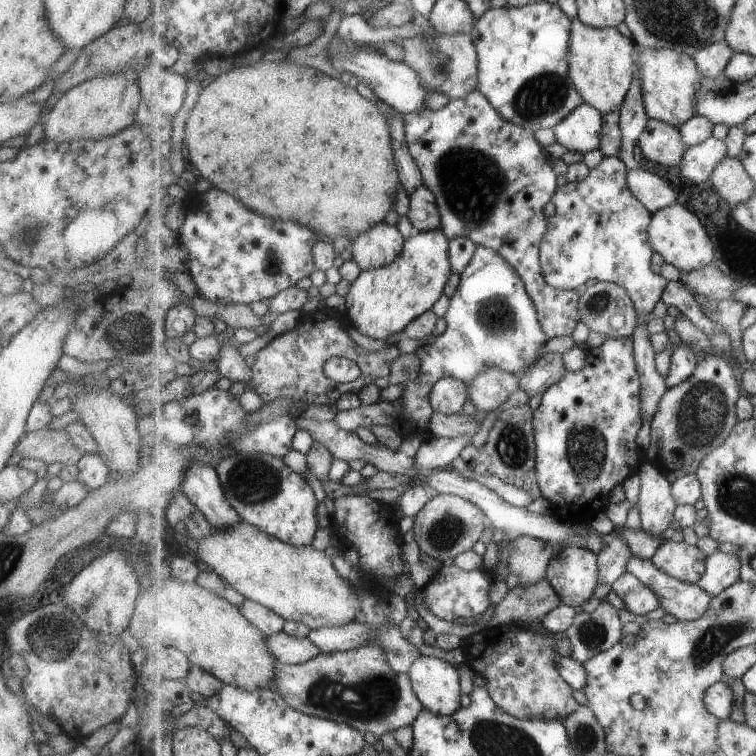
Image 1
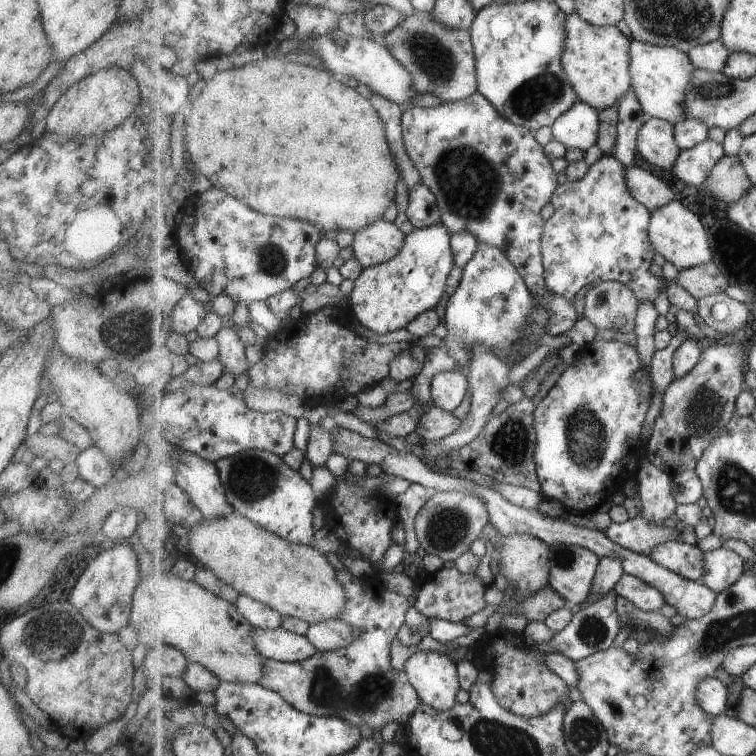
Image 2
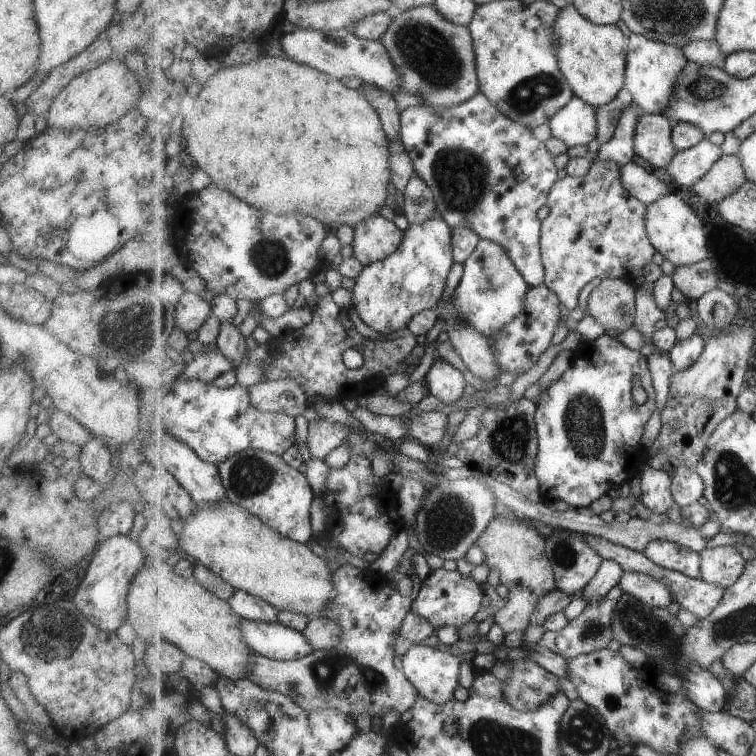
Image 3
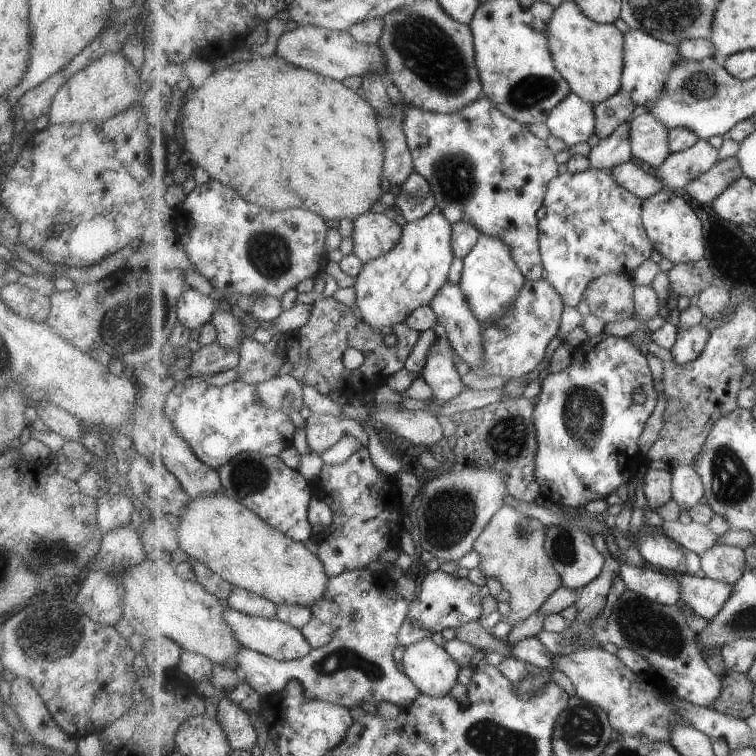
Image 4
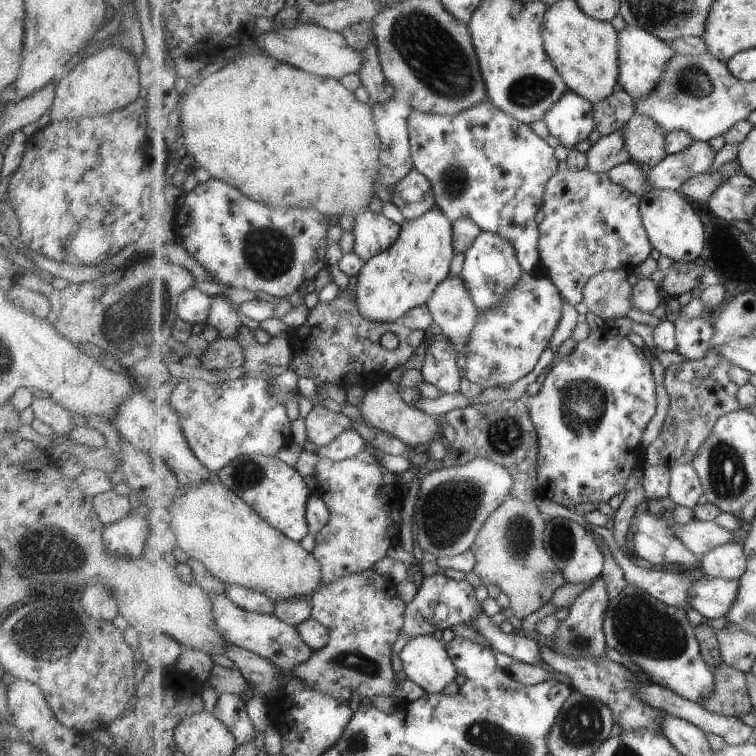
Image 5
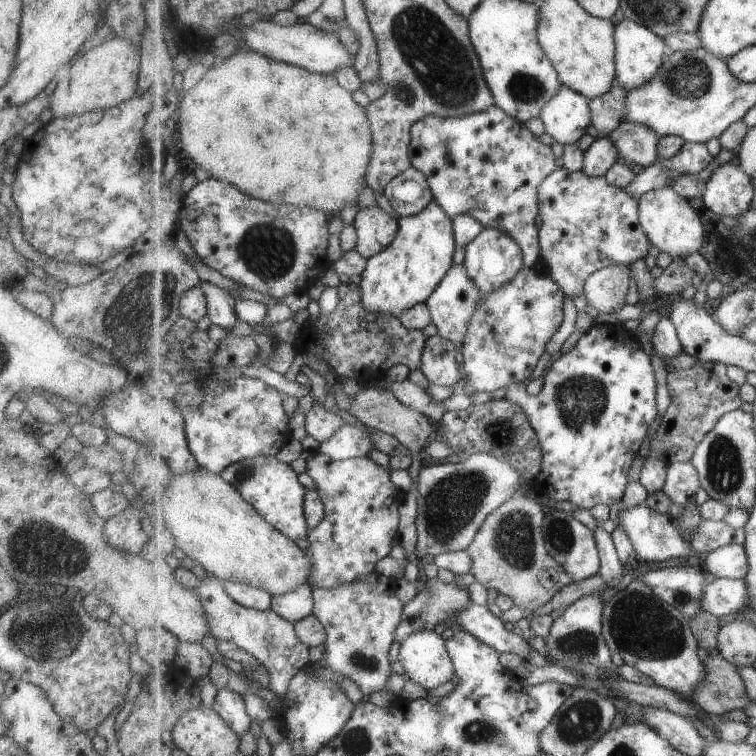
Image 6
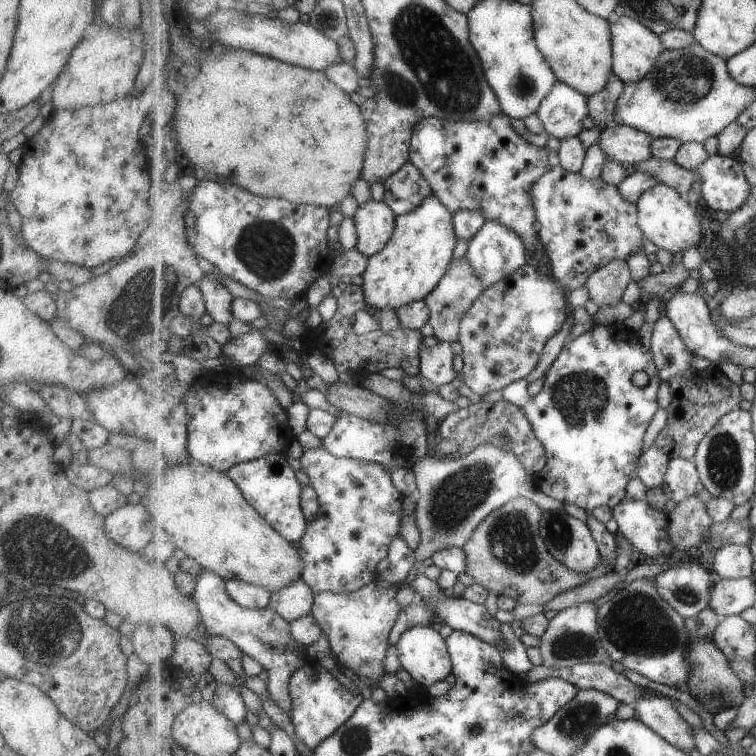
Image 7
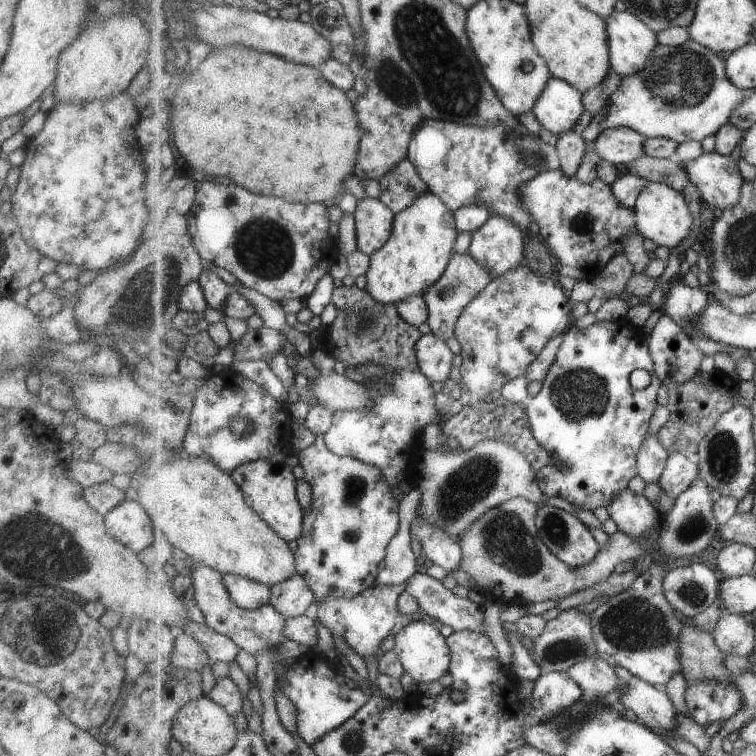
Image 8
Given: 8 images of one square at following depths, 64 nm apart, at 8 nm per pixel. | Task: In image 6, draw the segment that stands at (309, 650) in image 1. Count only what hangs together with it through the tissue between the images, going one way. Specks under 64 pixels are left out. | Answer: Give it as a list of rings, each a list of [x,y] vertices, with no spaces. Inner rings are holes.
[[[209,573],[209,576],[201,581],[201,586],[196,588],[201,596],[201,602],[205,604],[205,612],[209,614],[209,628],[213,632],[213,637],[221,641],[234,642],[261,662],[265,662],[265,666],[269,666],[269,670],[272,671],[270,697],[285,707],[291,681],[311,661],[309,646],[299,638],[294,623],[281,618],[273,609],[260,611],[235,602],[227,594],[224,583],[223,579]]]

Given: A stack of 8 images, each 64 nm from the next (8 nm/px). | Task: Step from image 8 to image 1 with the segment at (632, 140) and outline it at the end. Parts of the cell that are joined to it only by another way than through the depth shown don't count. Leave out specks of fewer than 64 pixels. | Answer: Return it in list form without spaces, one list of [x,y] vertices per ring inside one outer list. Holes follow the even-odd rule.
[[[650,118],[638,140],[639,153],[663,166],[678,166],[685,160],[689,146],[679,127]]]

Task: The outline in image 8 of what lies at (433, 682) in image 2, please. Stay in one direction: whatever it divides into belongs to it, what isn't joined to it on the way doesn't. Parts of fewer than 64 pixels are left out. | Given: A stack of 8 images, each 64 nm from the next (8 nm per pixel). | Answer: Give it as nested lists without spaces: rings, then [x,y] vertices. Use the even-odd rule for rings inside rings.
[[[411,622],[397,634],[393,650],[421,686],[449,673],[452,654],[446,638],[432,623]]]

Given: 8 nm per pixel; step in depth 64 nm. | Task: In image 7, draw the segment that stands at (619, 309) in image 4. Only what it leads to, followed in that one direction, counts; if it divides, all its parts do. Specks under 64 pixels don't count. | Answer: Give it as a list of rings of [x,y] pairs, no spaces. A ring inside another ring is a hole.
[[[613,260],[603,268],[596,270],[586,284],[590,299],[599,307],[615,306],[621,302],[621,296],[632,281],[628,260]]]

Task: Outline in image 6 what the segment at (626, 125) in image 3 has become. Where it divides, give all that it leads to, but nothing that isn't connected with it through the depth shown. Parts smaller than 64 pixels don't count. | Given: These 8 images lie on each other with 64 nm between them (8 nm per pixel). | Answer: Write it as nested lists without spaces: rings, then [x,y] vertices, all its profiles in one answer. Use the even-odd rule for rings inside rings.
[[[598,136],[591,148],[585,152],[584,170],[593,177],[606,176],[606,174],[619,162],[617,144],[611,138]]]

